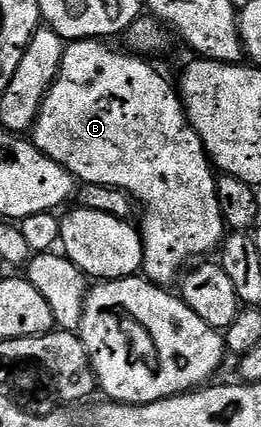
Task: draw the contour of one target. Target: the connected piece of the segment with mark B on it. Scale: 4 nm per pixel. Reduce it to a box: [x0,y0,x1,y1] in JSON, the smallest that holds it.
[32,39,228,285]

